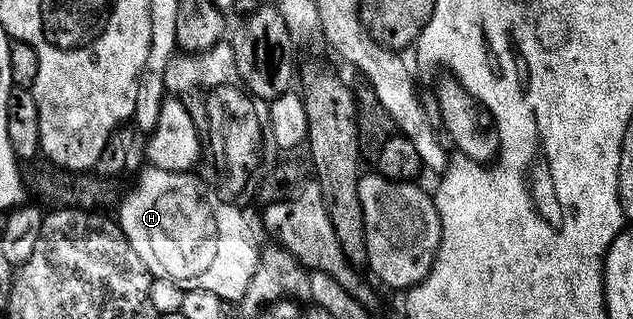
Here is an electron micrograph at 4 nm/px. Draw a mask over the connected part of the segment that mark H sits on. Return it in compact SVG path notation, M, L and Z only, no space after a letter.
M151 164L145 167L137 176L132 191L118 202L120 233L126 236L130 248L138 252L153 279L165 278L189 290L214 292L214 296L223 298L225 303L238 303L239 298L247 295L248 286L260 266L262 249L261 243L256 243L256 234L247 216L239 210L239 205L222 201L213 187L211 190L202 179L195 178L195 173L163 170Z

